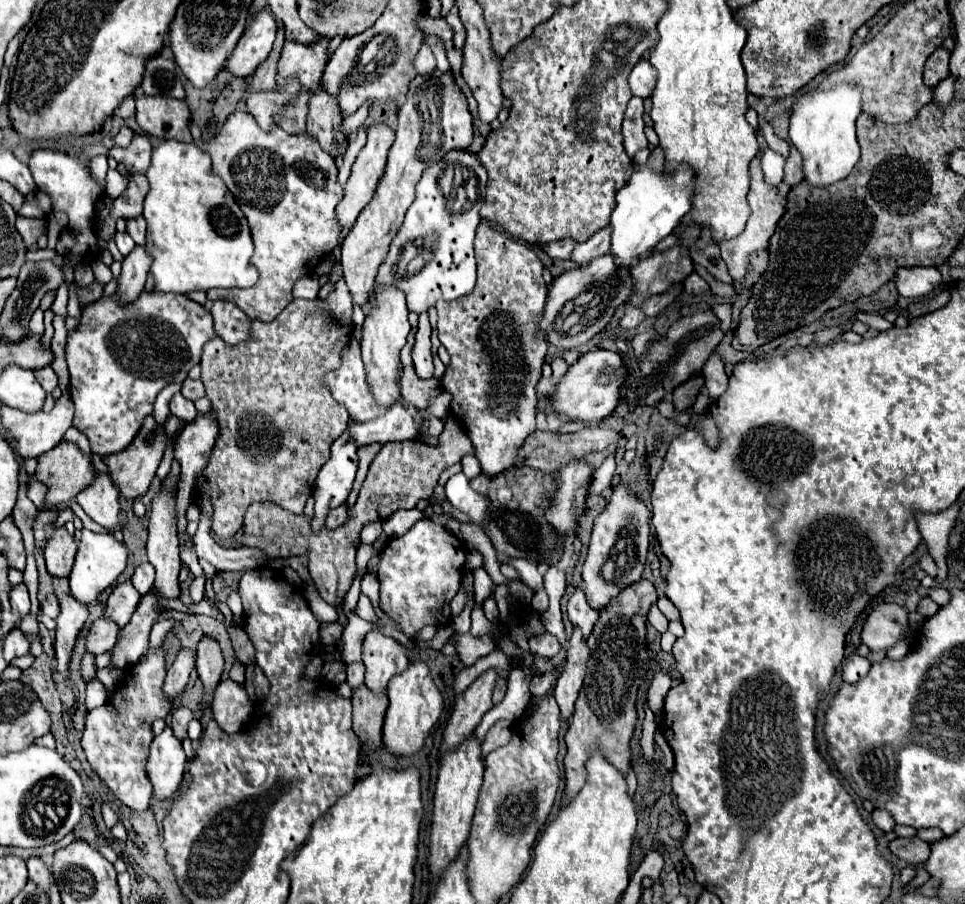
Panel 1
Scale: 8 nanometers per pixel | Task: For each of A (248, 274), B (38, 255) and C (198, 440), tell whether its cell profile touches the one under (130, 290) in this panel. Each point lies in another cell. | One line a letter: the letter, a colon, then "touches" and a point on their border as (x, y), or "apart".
A: touches (149, 256)
B: apart
C: apart

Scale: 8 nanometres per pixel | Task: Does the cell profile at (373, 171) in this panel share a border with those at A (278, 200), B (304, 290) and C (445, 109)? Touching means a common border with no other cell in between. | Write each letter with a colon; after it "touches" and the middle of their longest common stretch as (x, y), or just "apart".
A: touches (335, 210)
B: apart
C: touches (380, 178)

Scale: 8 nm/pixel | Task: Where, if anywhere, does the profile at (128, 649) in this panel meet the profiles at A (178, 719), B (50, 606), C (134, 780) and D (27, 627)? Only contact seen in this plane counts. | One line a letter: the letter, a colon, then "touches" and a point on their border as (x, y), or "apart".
A: apart
B: apart
C: touches (139, 660)
D: apart

